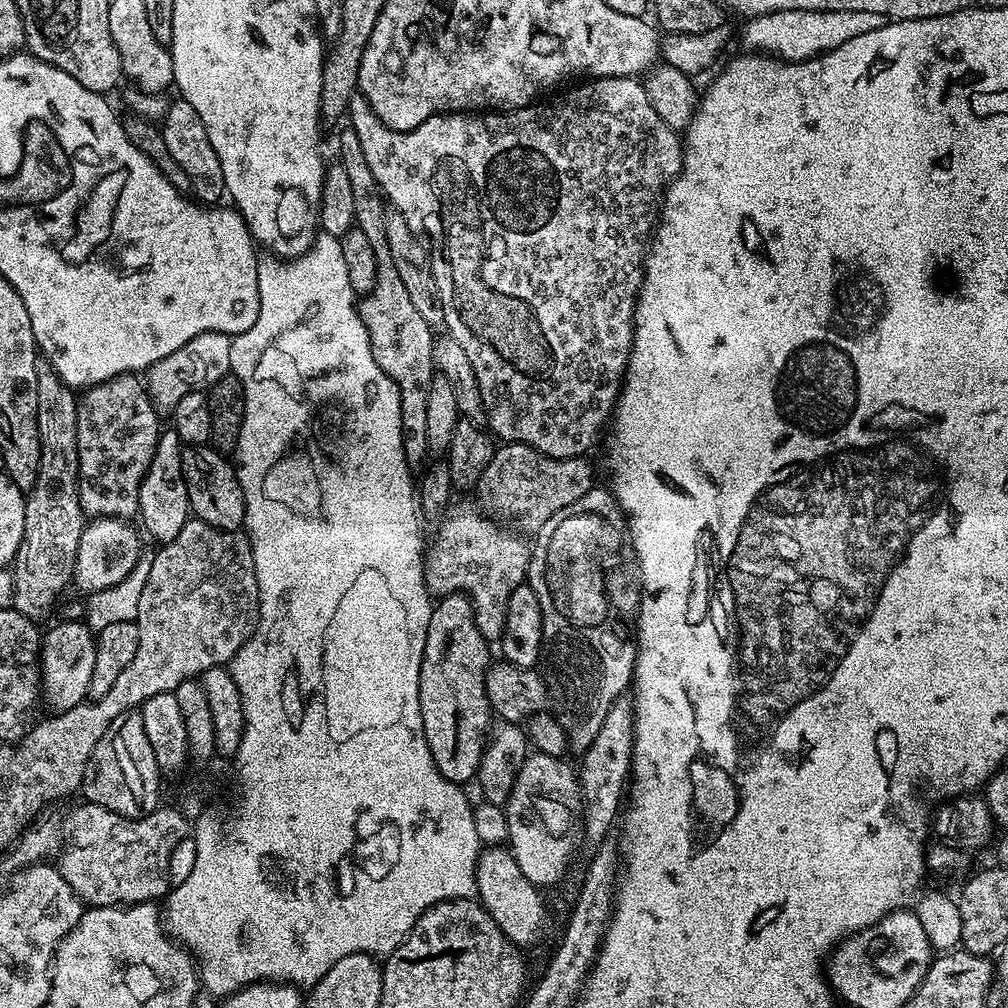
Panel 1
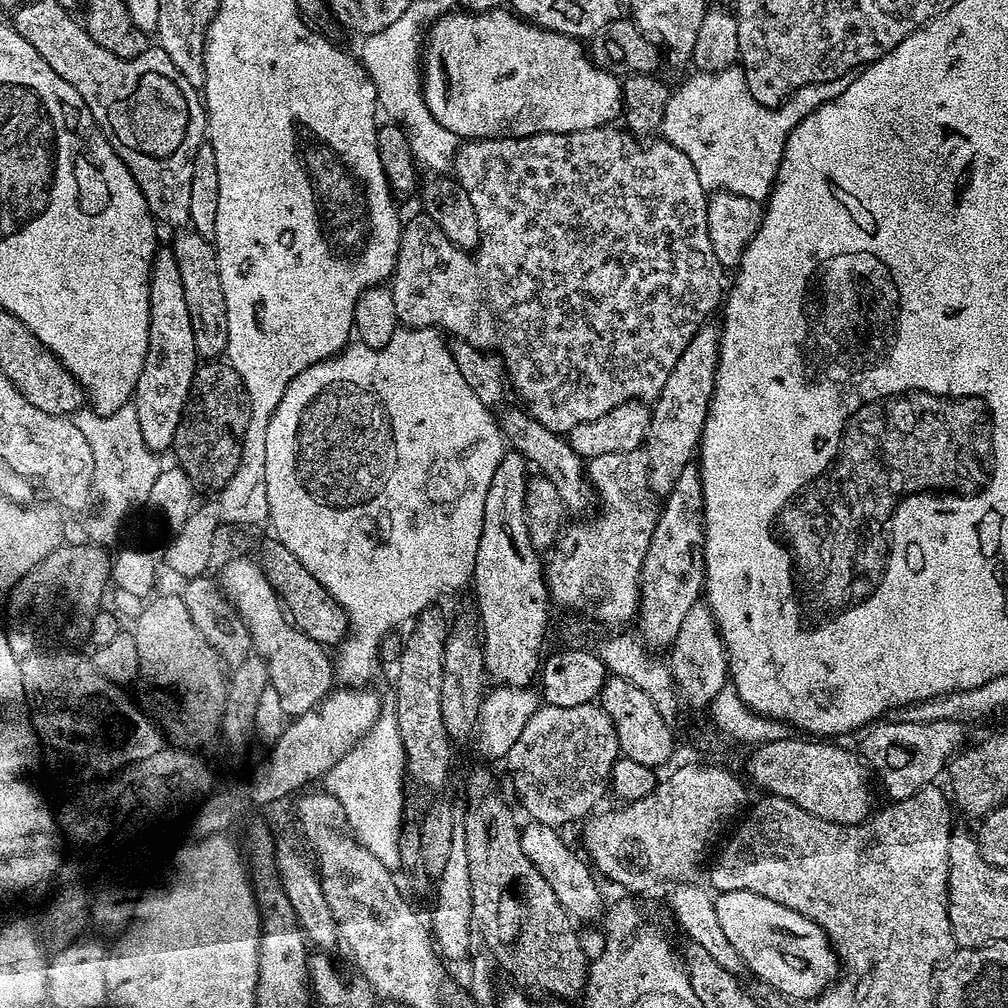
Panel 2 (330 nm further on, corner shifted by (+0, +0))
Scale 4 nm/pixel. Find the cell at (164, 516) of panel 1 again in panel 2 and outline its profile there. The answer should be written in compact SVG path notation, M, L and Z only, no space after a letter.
M164 246L153 256L152 268L148 272L148 345L142 362L142 374L134 393L134 407L142 439L150 451L164 454L171 449L174 430L178 430L197 367L190 310L182 294L182 274L178 274L178 262L174 262L171 247Z

